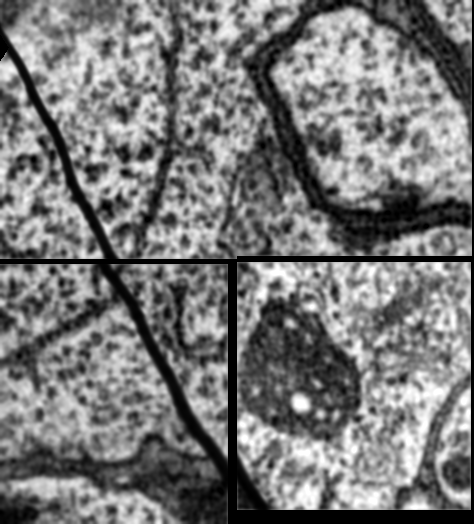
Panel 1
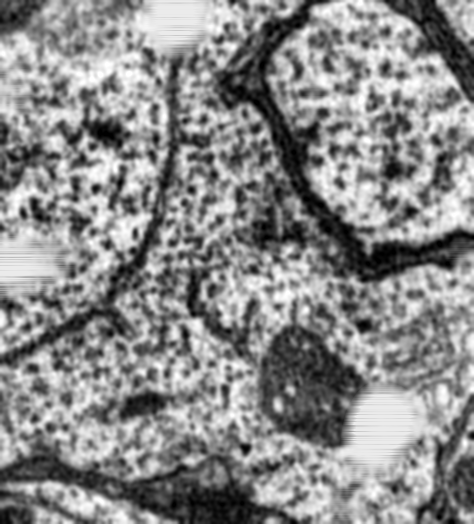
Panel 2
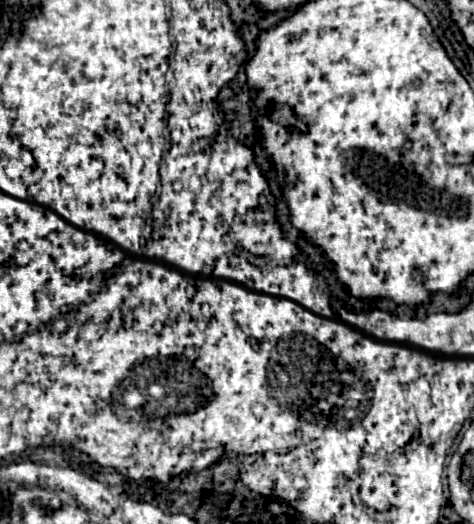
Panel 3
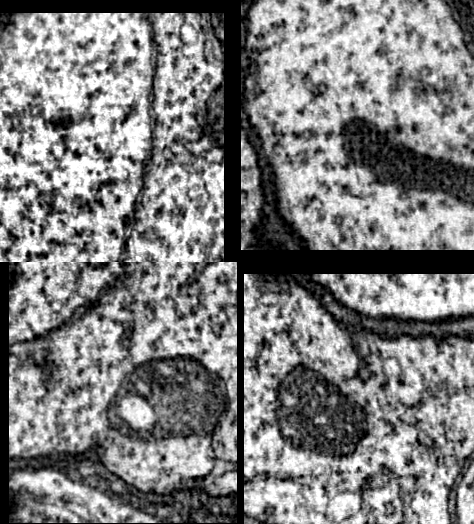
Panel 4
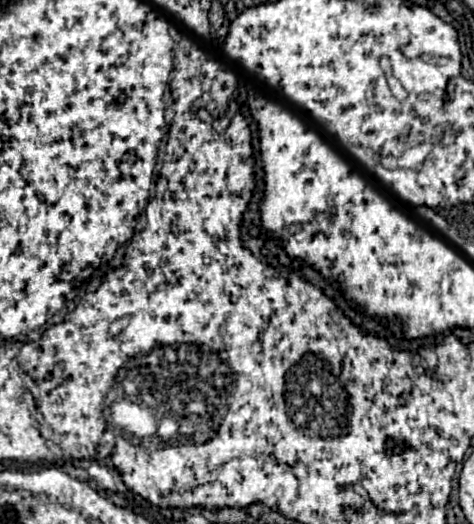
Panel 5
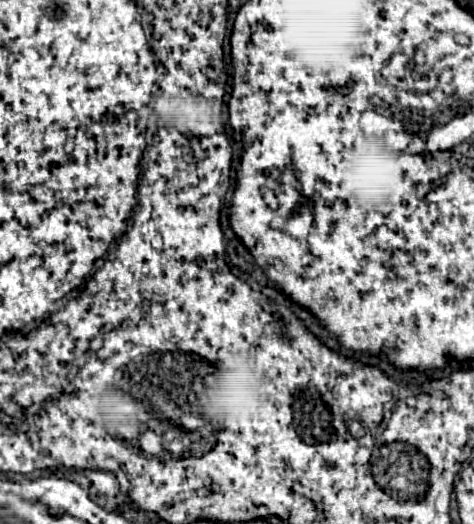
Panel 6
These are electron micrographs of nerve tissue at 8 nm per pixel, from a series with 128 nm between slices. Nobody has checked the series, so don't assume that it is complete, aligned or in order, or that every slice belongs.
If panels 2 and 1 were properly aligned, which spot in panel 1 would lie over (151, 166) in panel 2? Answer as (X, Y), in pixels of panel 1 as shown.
(140, 168)

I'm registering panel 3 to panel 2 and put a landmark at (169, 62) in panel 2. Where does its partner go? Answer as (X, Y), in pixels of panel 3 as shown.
(166, 71)

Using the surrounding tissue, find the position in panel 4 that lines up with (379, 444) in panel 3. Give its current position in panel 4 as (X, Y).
(381, 469)

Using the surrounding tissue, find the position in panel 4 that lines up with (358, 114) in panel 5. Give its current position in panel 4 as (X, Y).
(375, 83)

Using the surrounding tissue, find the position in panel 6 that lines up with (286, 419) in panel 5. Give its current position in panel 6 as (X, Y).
(280, 427)

